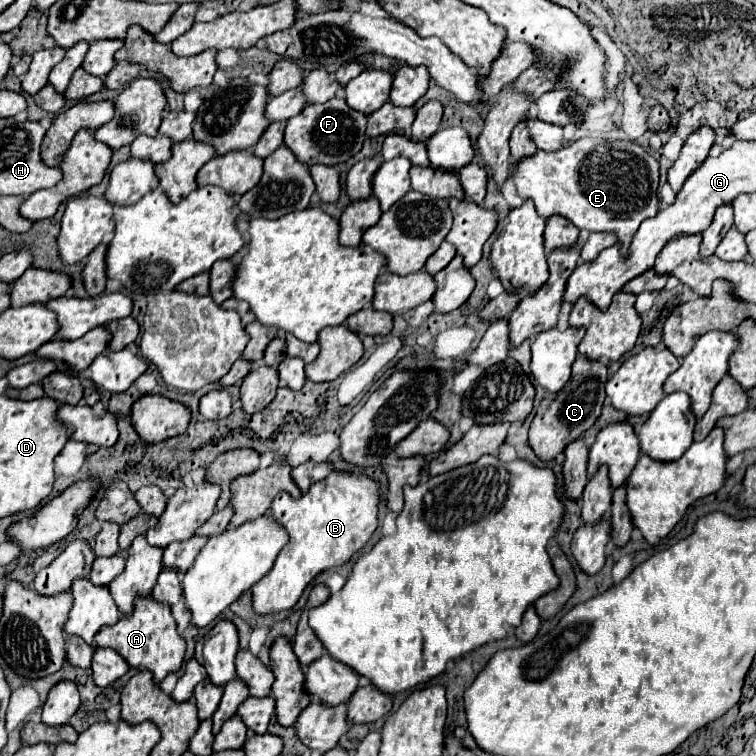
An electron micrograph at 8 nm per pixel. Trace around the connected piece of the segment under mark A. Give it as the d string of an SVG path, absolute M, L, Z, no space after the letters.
M141 598L135 604L135 610L129 618L119 618L115 626L101 628L95 636L95 646L113 648L117 654L125 658L131 668L149 670L153 674L153 682L159 684L167 674L177 672L185 654L185 640L177 634L177 624L171 616L171 606L155 602L151 598Z

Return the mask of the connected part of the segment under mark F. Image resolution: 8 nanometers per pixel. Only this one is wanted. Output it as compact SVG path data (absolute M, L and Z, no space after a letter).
M333 98L325 104L307 104L301 114L293 116L285 130L285 146L291 148L303 164L343 164L357 154L365 140L367 116L351 110L343 98Z

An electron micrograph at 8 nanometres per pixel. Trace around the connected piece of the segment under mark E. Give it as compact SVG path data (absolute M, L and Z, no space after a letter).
M581 138L555 152L539 150L531 158L525 158L521 166L513 166L513 180L519 196L523 200L533 200L541 218L551 218L557 214L567 218L579 230L613 232L617 234L617 244L621 244L625 250L629 248L639 224L647 218L647 214L657 214L659 162L639 144L629 140Z

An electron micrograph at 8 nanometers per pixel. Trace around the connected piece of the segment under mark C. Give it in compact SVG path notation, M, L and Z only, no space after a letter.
M577 358L567 388L557 392L553 402L549 402L549 398L541 400L529 428L529 446L539 460L555 460L571 442L579 440L595 424L595 420L601 416L601 408L605 402L605 382L607 368L603 362L589 362L585 358Z

